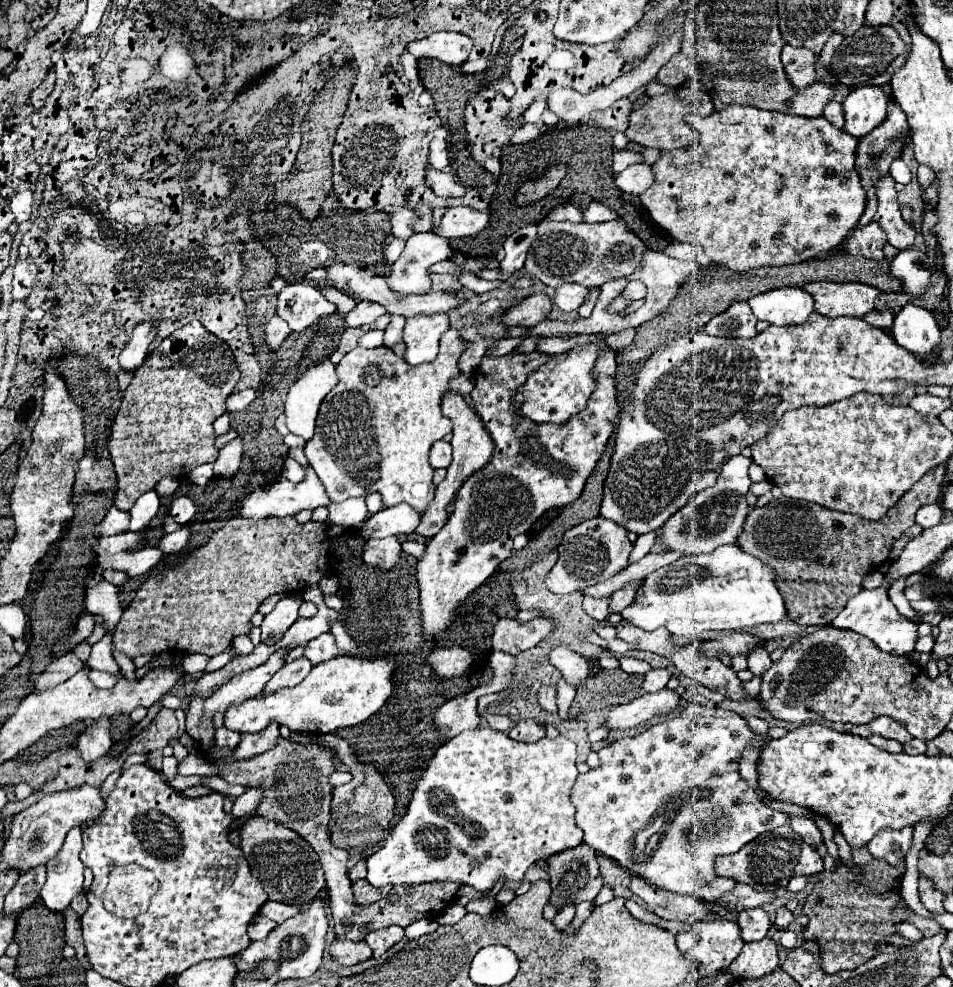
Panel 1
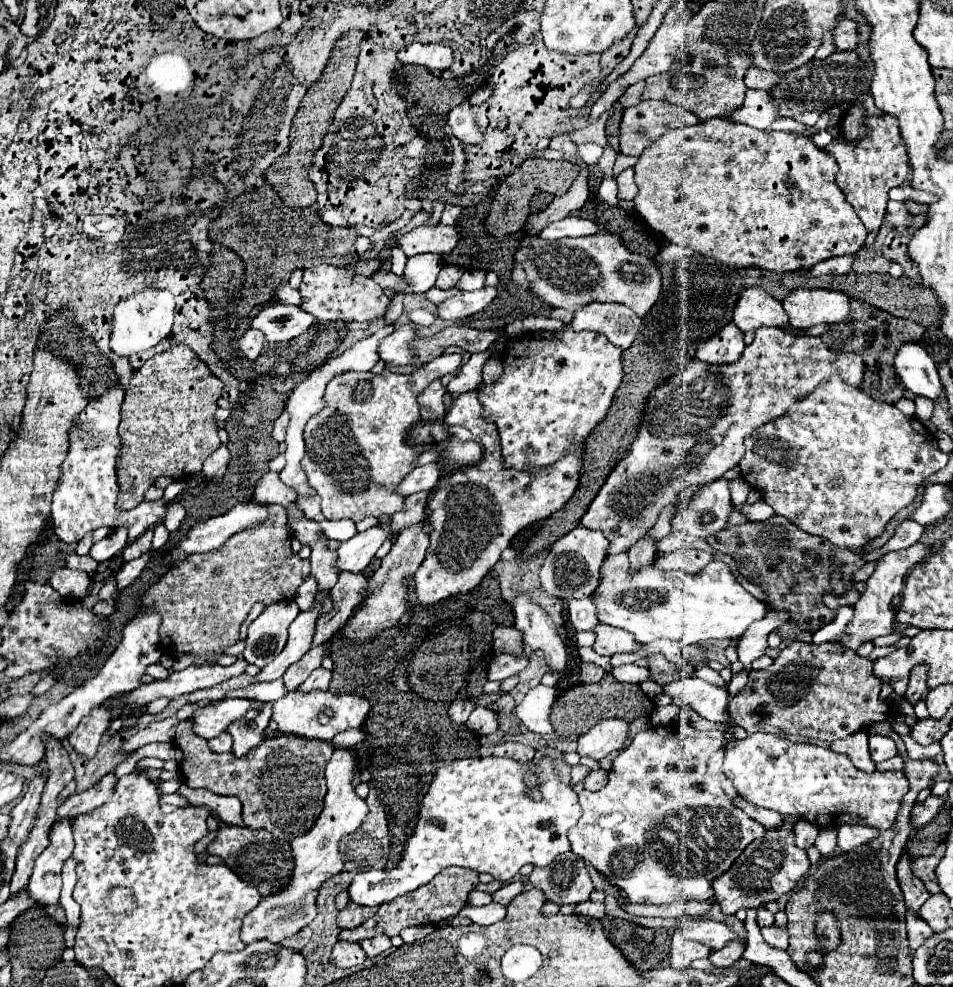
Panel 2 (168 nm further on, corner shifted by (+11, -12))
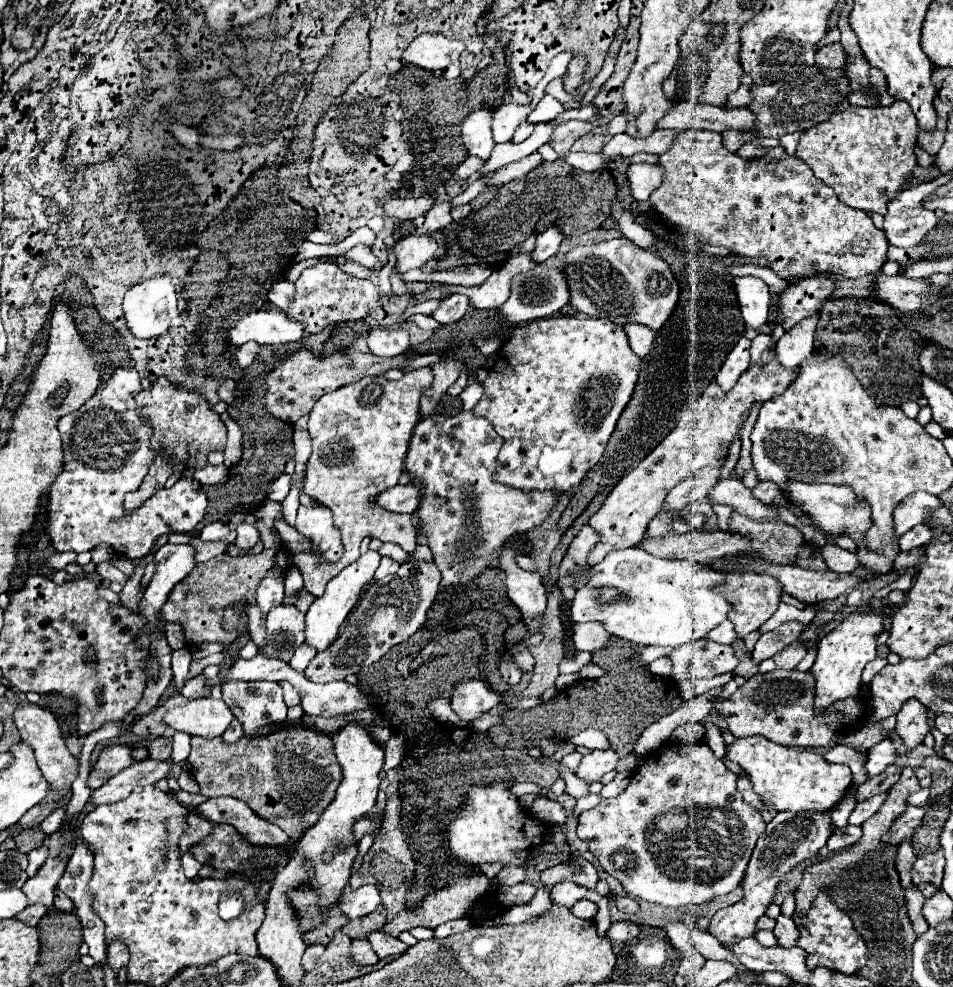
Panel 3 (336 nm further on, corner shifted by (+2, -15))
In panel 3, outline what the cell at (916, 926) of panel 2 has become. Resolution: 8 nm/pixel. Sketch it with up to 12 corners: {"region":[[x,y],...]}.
{"region":[[915,886],[905,888],[907,914],[915,934],[929,928],[921,914],[925,896]]}

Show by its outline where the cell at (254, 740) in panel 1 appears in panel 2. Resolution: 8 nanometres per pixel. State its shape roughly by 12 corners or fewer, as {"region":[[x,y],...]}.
{"region":[[270,703],[254,705],[228,733],[234,757],[264,741]]}

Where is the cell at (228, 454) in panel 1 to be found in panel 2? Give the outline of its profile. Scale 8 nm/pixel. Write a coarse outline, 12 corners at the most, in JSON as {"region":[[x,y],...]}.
{"region":[[220,447],[204,461],[202,473],[220,481],[230,461],[228,447]]}

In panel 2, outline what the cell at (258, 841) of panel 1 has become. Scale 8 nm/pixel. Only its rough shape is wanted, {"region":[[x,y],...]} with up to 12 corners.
{"region":[[220,825],[218,855],[262,897],[294,869],[290,843],[270,831]]}

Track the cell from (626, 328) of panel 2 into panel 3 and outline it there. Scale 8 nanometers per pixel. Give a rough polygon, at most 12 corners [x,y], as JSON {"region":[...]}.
{"region":[[625,324],[631,350],[645,358],[655,332],[641,324]]}

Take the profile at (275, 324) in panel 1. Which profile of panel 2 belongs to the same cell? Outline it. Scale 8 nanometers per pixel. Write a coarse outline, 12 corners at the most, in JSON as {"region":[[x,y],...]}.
{"region":[[250,331],[240,339],[240,349],[252,361],[266,345],[260,331]]}

